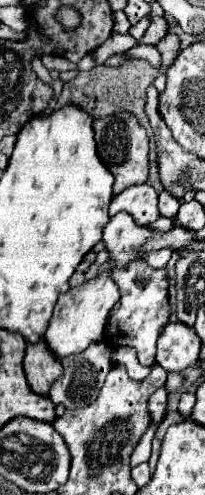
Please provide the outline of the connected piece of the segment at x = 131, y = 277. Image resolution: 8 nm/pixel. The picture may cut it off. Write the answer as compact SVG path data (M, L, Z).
M145 261L129 263L127 269L113 273L113 279L121 291L119 309L113 313L109 325L105 327L105 343L109 347L131 345L137 349L137 359L141 365L155 363L155 345L161 327L169 321L169 279L165 269L153 269Z

